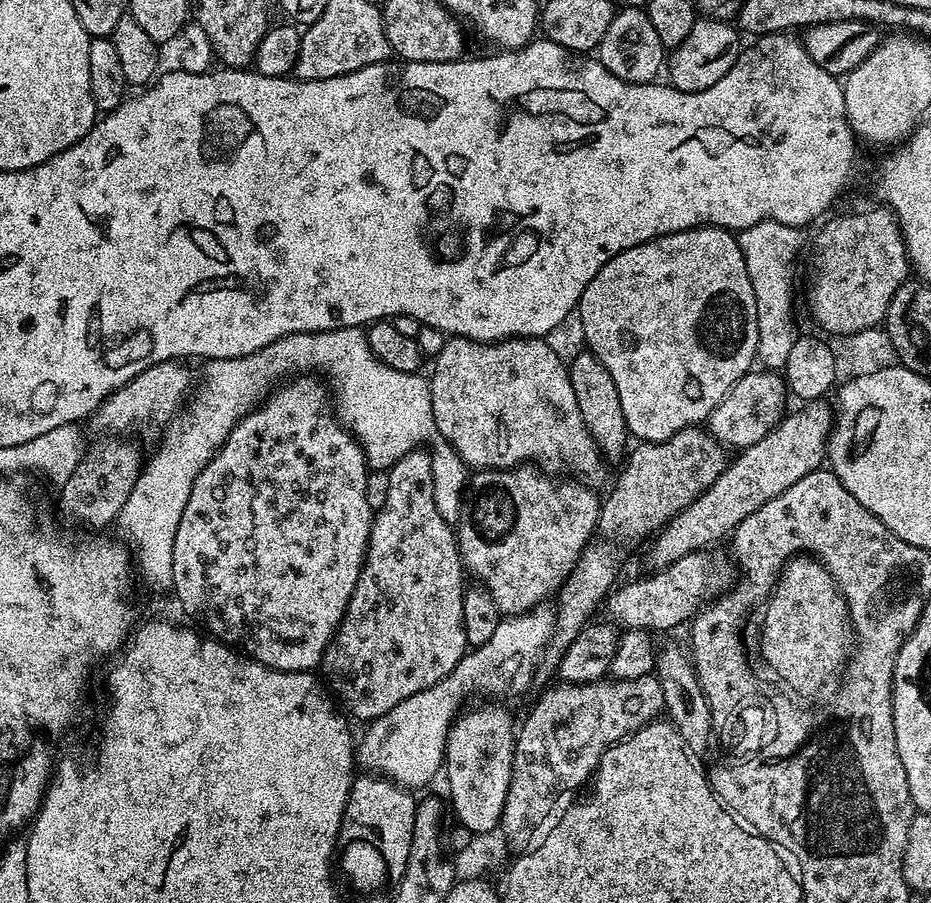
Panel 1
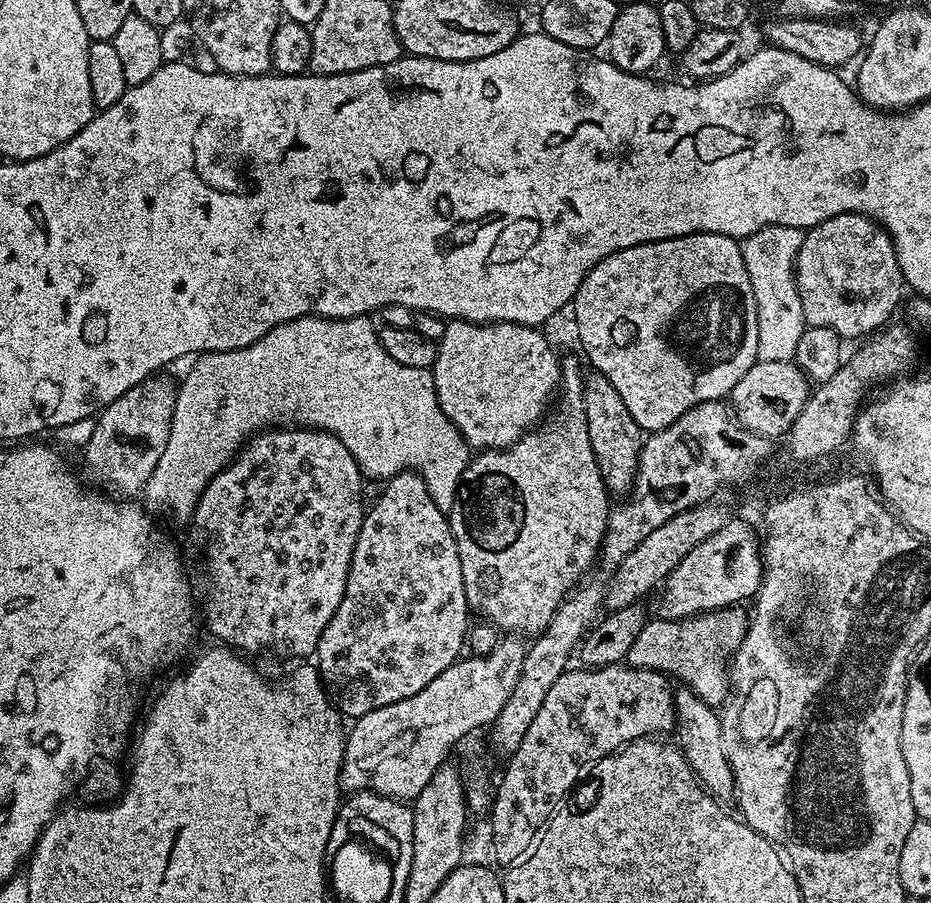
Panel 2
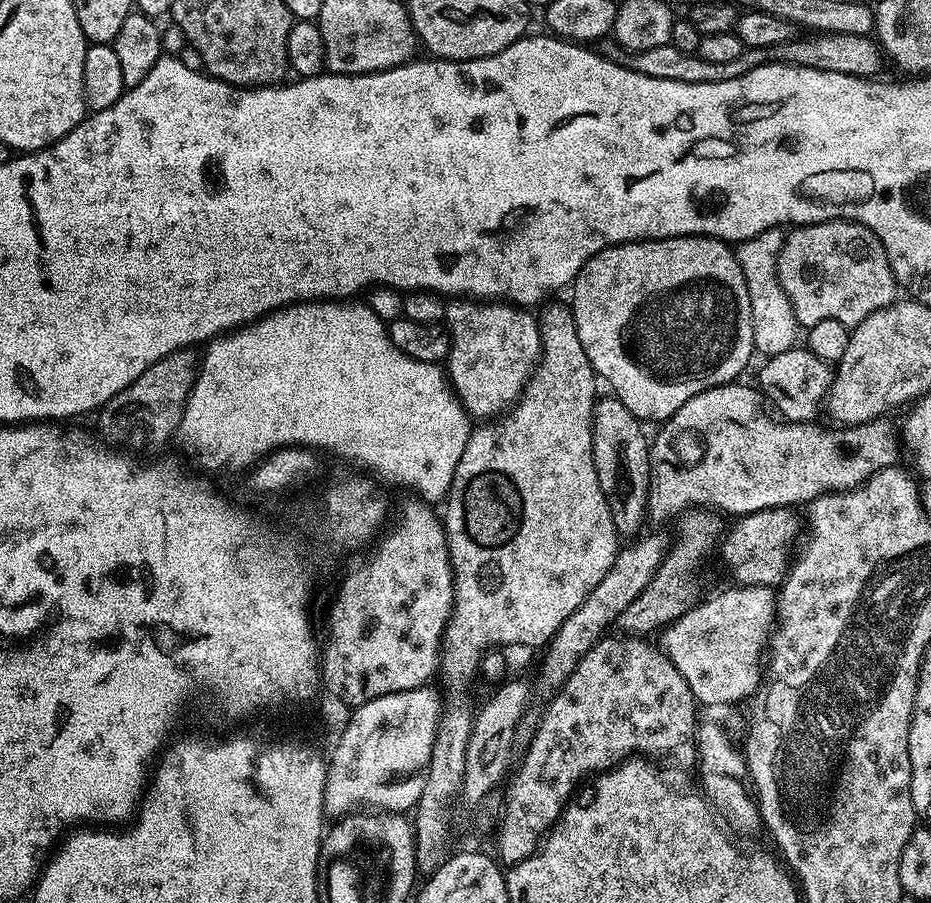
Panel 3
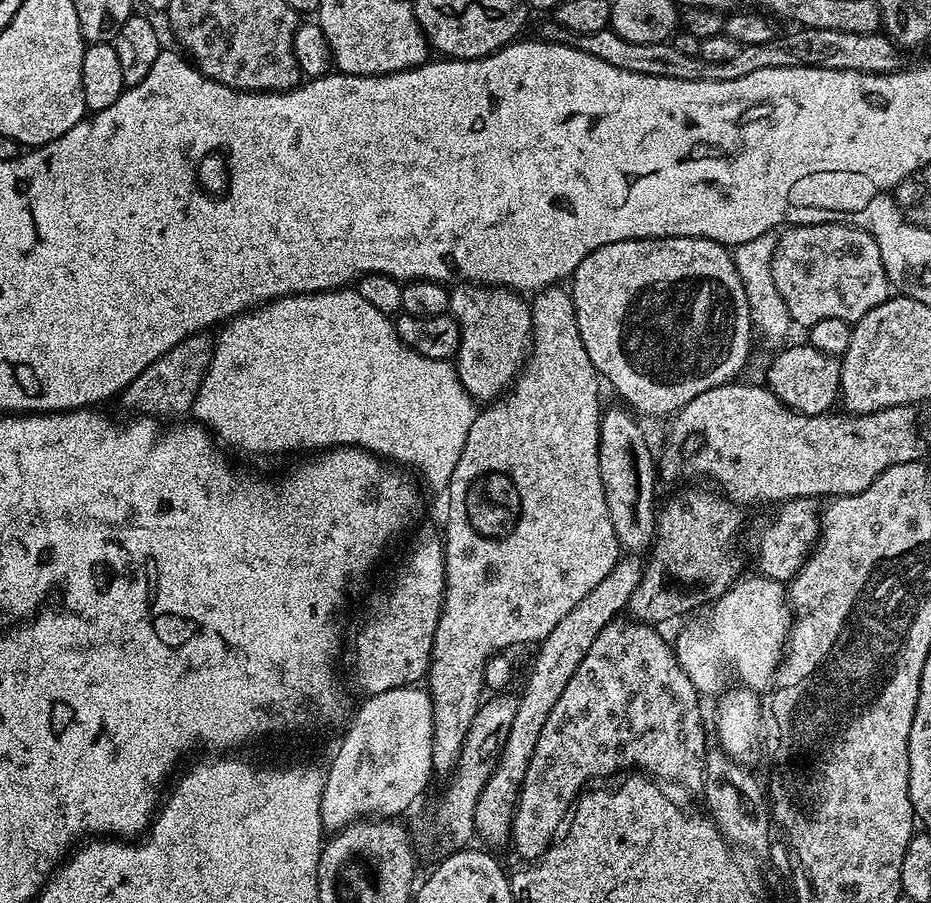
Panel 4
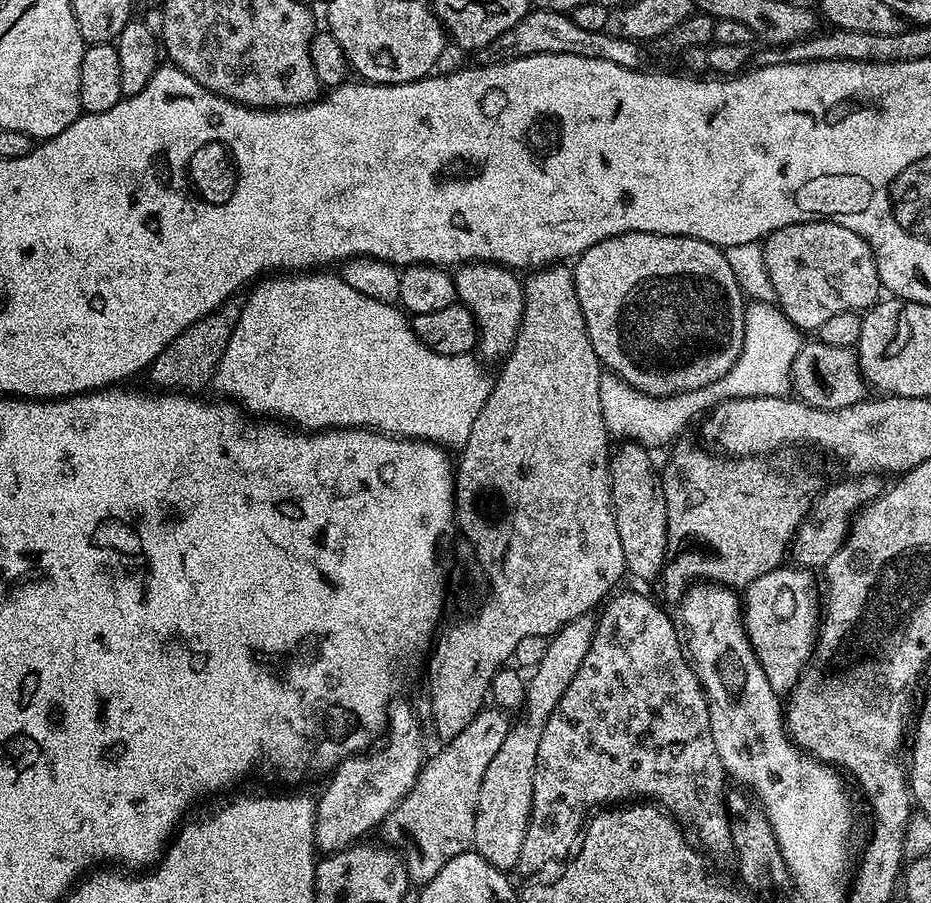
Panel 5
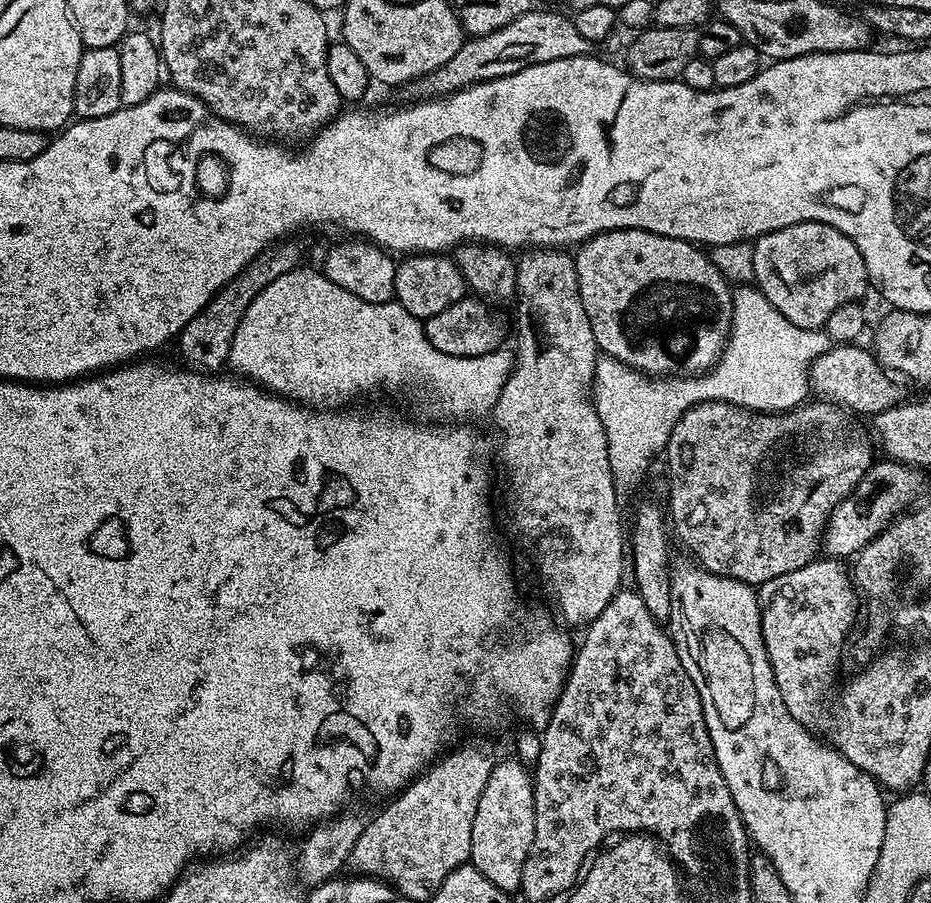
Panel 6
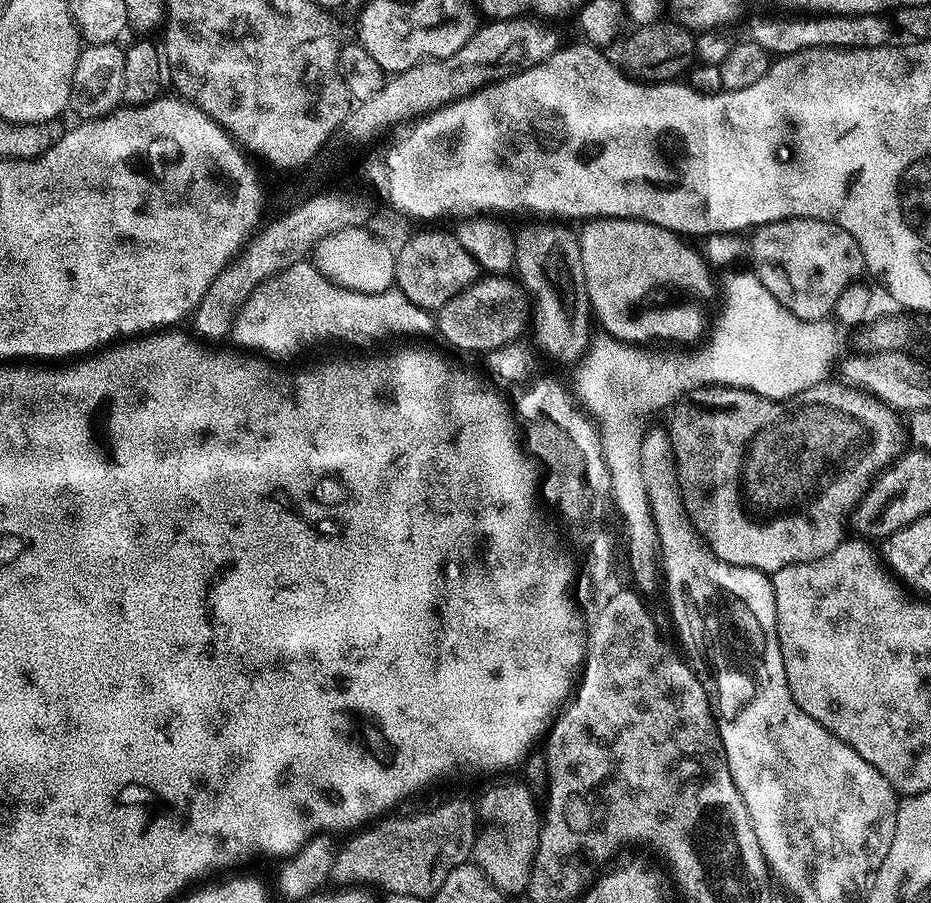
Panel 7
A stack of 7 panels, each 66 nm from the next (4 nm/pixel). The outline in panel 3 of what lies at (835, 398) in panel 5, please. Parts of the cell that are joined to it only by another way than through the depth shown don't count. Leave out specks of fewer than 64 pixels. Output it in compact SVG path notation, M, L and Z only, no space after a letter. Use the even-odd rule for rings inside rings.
M795 346L784 353L774 354L767 357L763 363L765 364L760 368L760 384L758 383L763 399L769 405L772 403L781 412L779 415L785 421L815 421L817 419L816 411L819 408L821 411L828 388L832 385L833 369L804 346Z

